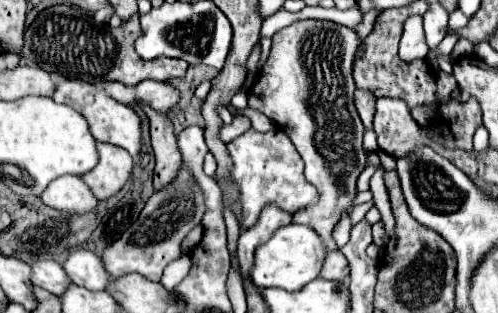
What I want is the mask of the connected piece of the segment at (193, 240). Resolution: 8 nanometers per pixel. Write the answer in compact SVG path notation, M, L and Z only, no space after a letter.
M196 226L196 228L188 234L188 238L184 240L182 250L184 250L184 252L190 252L194 246L198 246L198 244L200 244L200 240L202 240L202 226Z

